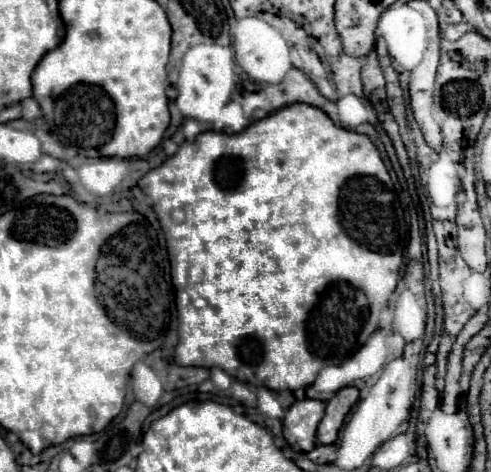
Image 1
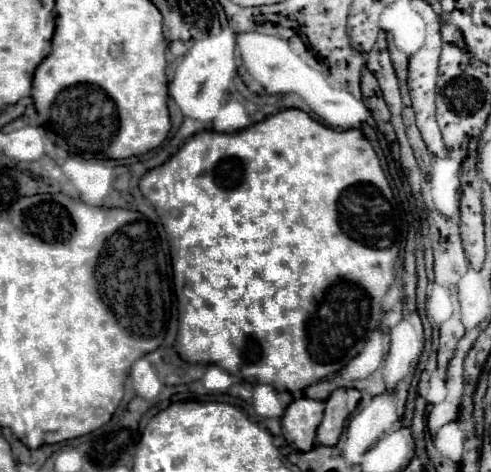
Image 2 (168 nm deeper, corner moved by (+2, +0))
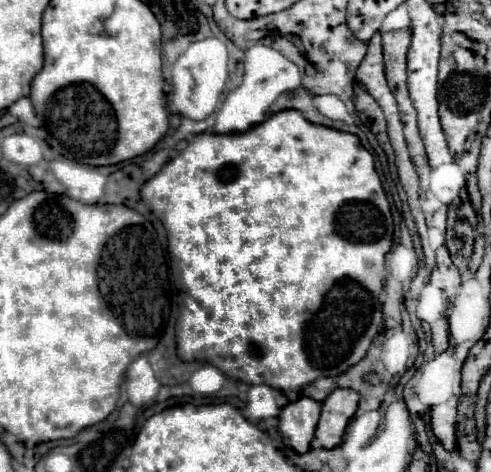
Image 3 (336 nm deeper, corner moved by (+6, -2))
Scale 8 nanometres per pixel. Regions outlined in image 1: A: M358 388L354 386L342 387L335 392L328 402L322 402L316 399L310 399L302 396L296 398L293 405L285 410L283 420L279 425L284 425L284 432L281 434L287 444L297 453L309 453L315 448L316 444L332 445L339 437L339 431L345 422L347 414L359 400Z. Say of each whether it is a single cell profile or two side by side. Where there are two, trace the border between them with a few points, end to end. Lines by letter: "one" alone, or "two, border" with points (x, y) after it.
A: two, border (327, 402), (316, 427), (316, 443)

